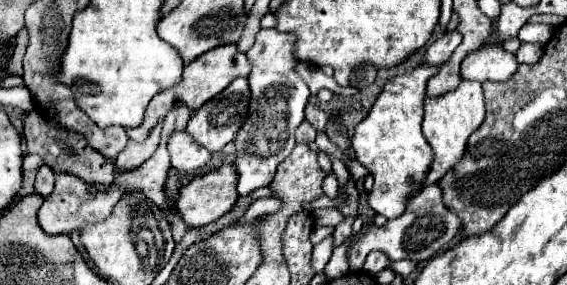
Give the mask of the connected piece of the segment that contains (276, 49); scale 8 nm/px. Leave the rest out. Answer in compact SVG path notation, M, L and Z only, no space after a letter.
M261 29L255 45L245 53L251 63L249 73L249 113L245 125L235 135L235 169L237 169L237 193L249 195L251 191L269 185L277 165L287 157L295 145L295 129L303 121L305 101L309 99L309 87L295 73L293 57L295 37L291 33L279 33L275 29Z

